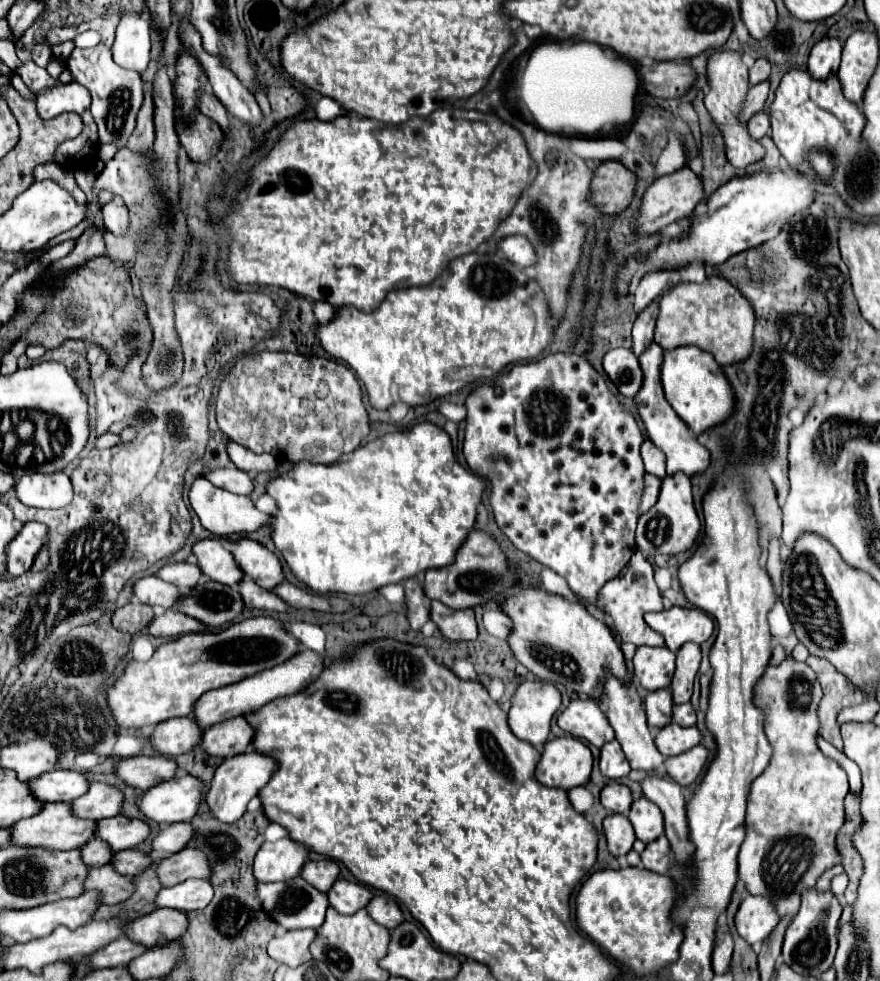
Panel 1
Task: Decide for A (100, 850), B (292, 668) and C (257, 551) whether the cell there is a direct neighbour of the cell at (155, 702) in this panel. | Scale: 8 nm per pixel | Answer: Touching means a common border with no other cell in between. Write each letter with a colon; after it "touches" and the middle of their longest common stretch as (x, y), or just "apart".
A: apart
B: touches (240, 680)
C: apart

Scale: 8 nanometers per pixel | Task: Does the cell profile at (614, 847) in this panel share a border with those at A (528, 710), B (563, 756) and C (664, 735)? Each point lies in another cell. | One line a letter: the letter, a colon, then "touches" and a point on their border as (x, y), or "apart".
A: apart
B: apart
C: apart

